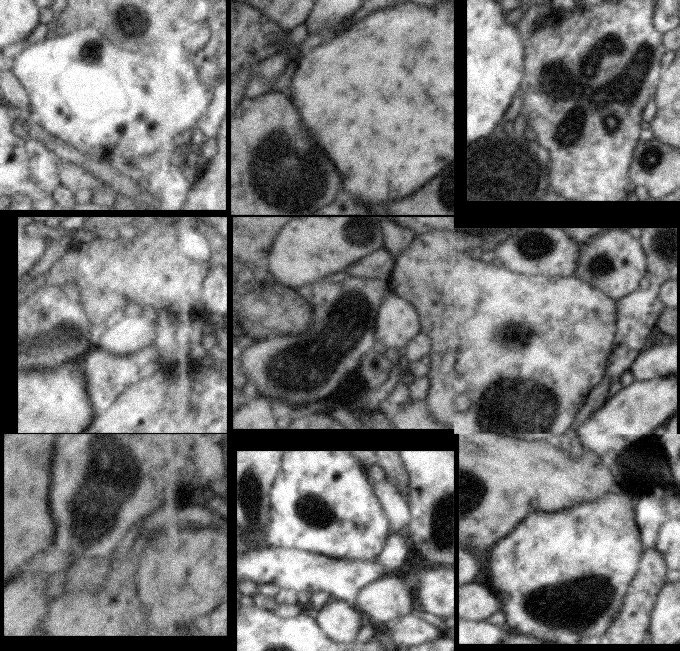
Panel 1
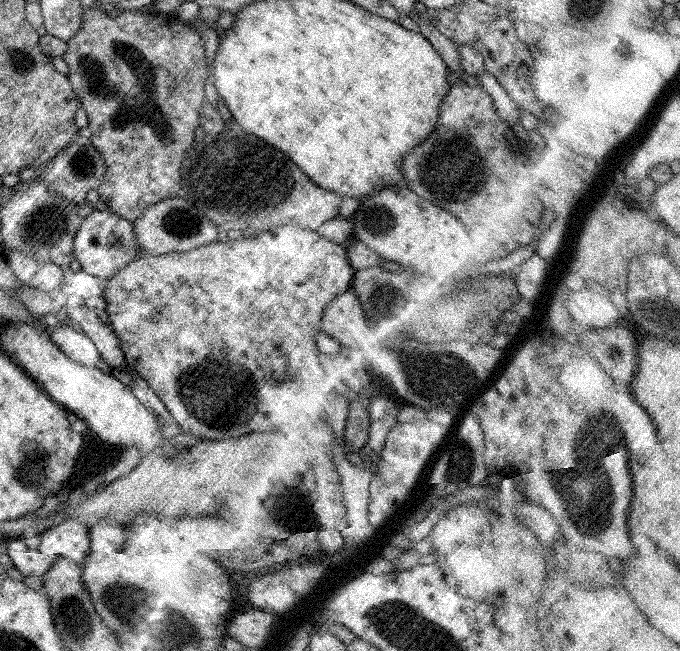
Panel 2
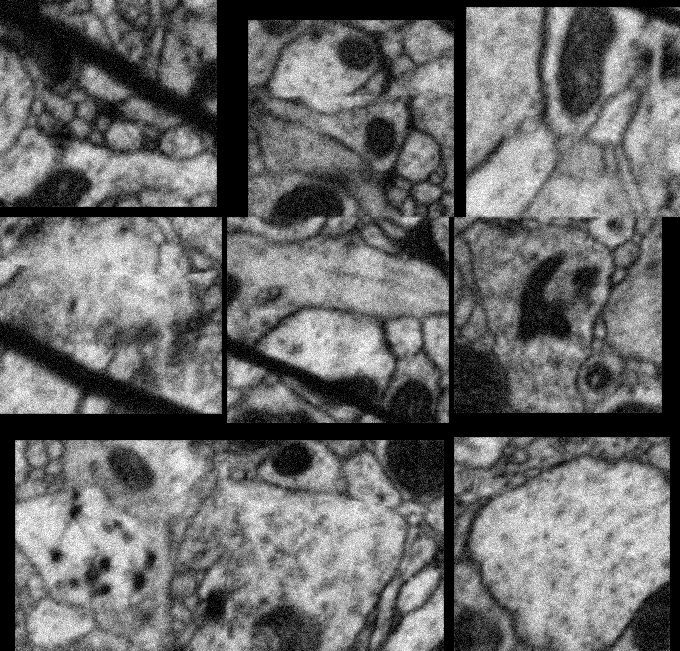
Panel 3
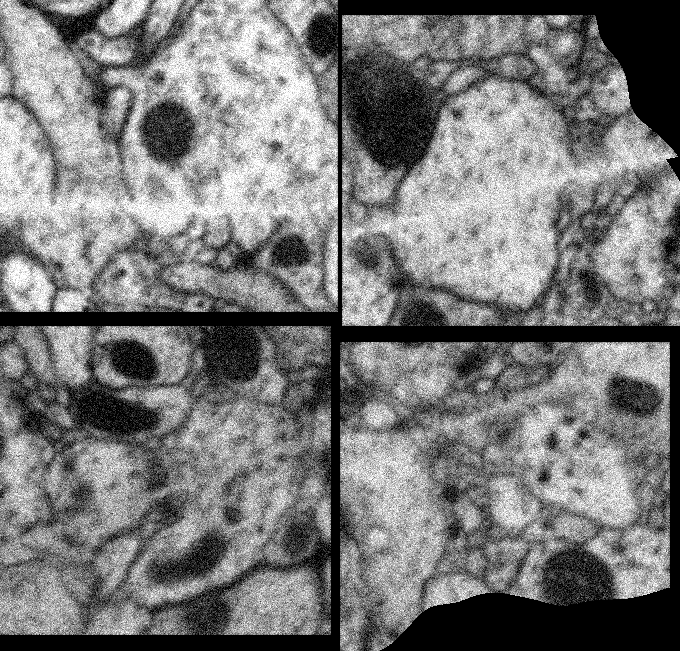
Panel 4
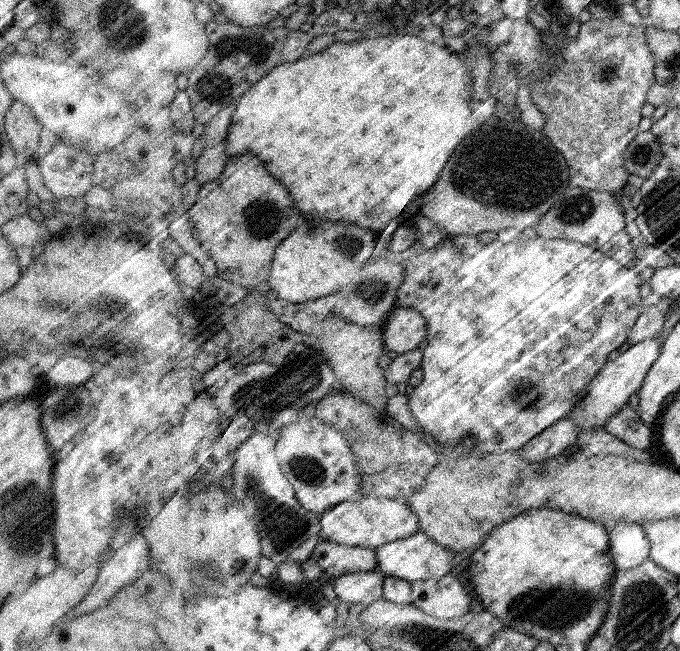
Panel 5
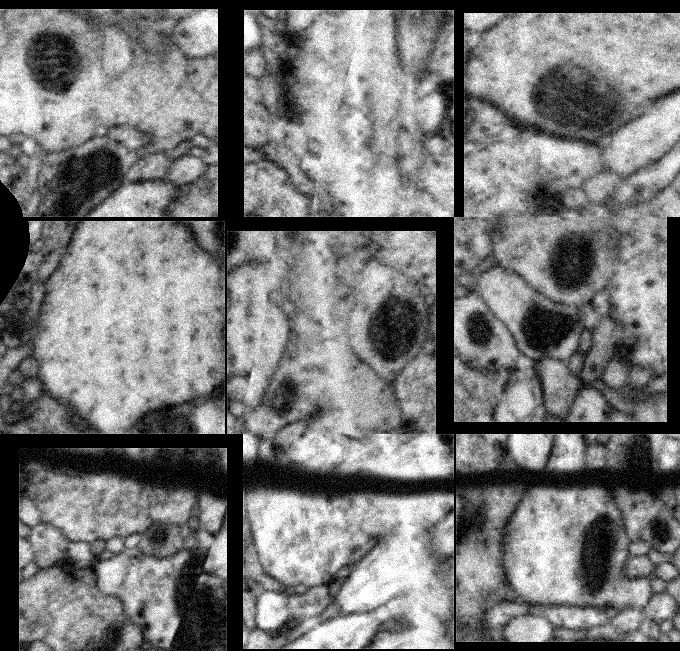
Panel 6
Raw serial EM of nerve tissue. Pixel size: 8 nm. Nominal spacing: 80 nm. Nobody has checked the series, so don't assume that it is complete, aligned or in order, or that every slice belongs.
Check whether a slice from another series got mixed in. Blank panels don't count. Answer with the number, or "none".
none

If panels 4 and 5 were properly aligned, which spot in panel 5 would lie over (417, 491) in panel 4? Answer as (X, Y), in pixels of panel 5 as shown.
(104, 262)

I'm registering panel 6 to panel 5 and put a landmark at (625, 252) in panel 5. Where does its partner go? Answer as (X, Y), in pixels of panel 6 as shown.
(247, 562)

